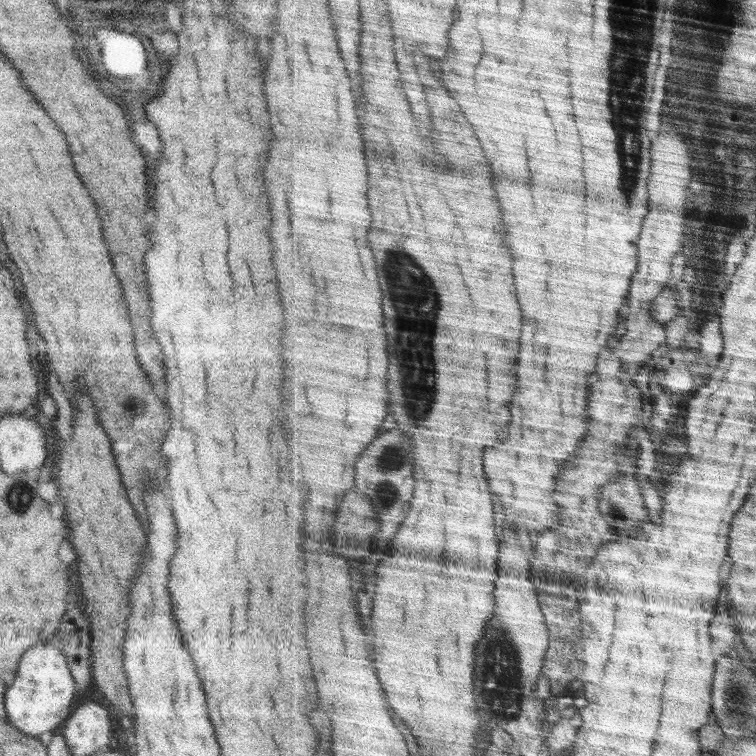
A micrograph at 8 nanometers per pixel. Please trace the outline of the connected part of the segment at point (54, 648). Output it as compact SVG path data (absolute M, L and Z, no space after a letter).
M57 638L28 648L18 664L17 677L4 694L8 721L28 736L40 738L64 722L78 702L78 689Z

